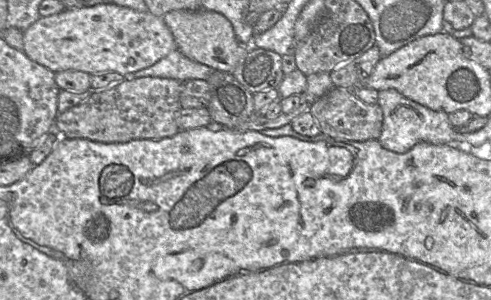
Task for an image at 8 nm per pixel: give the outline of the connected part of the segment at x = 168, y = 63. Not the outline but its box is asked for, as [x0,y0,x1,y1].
[125,49,214,83]

